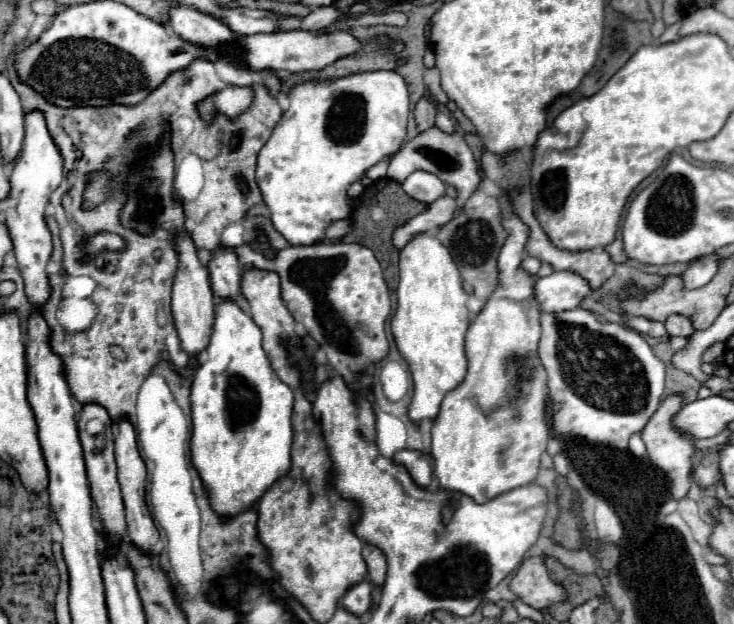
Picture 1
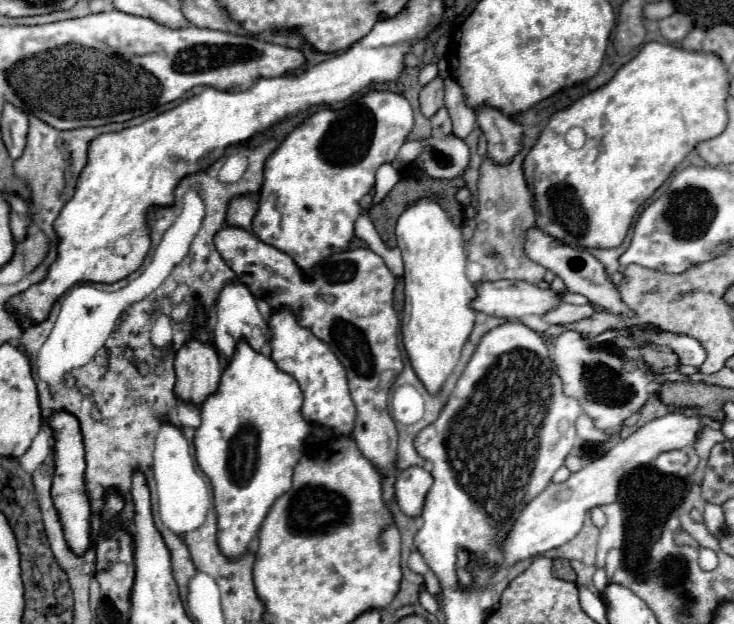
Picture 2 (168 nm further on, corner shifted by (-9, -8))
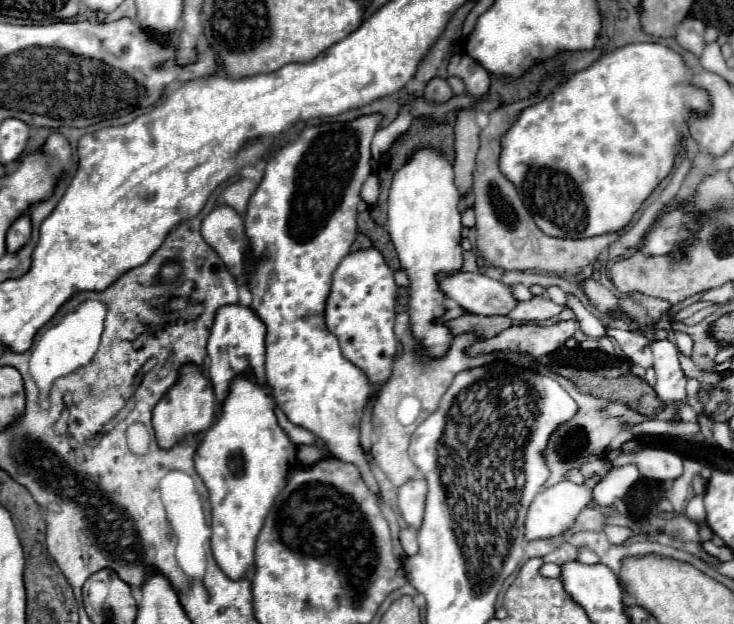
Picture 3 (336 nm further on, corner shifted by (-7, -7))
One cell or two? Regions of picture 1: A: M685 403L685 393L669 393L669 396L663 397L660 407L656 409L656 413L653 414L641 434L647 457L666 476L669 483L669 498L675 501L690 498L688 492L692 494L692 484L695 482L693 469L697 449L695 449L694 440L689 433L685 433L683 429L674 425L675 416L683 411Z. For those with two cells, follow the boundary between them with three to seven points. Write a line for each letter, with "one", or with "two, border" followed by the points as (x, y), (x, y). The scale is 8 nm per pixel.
A: one

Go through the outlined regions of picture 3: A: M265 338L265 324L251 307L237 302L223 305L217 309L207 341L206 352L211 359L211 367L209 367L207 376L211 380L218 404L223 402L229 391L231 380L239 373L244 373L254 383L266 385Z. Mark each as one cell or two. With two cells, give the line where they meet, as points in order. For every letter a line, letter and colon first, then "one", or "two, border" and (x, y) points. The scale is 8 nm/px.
A: one

